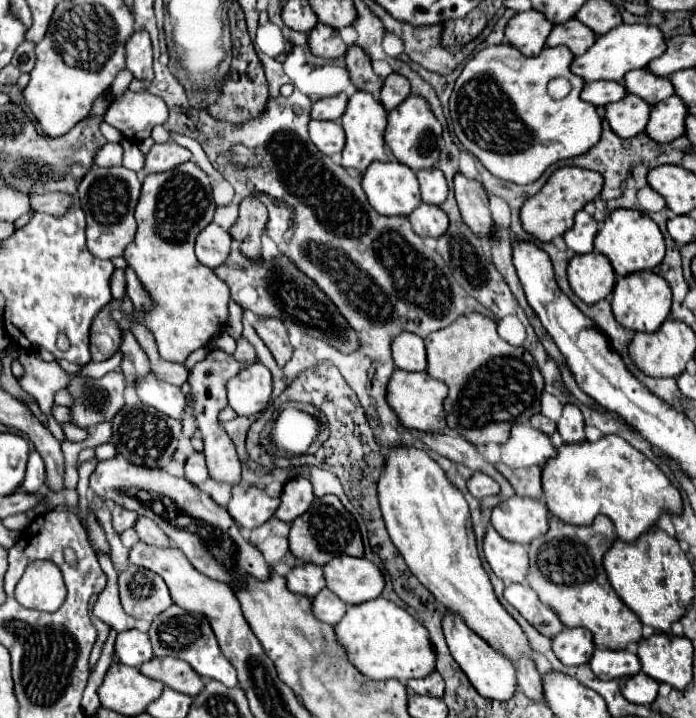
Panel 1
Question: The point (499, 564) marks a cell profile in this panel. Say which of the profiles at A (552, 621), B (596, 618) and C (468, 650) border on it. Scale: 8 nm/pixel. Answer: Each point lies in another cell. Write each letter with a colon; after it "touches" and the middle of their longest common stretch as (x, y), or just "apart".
A: touches (515, 582)
B: touches (528, 567)
C: apart

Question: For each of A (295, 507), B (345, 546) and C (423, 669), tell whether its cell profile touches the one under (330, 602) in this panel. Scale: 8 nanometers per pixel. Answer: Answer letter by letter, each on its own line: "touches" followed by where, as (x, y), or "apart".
A: apart
B: apart
C: touches (342, 616)

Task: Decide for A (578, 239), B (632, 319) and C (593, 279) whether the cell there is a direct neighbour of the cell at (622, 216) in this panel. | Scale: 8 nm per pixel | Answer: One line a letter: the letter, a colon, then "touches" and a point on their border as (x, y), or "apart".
A: touches (595, 237)
B: touches (635, 271)
C: touches (608, 259)

